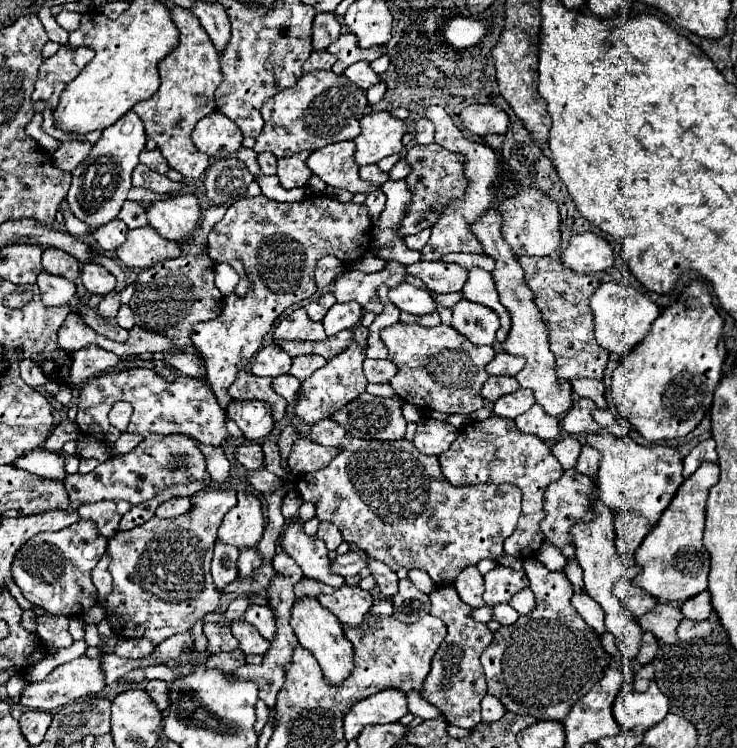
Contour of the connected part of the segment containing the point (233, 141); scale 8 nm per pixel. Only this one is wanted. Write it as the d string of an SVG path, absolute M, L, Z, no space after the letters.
M212 111L198 121L196 129L192 131L192 141L198 151L220 159L238 151L242 145L242 131L226 115Z

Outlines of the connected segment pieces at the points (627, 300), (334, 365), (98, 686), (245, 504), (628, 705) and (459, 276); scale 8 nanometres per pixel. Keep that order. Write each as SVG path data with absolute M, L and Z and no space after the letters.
M602 283L592 295L590 307L594 311L596 341L602 349L610 353L610 359L614 357L616 361L622 361L622 357L626 357L626 353L630 353L646 337L650 325L660 315L660 307L654 301L650 301L634 287L620 285L620 283Z
M356 325L352 329L352 337L354 341L350 343L348 349L344 349L342 353L338 353L336 357L328 359L328 363L318 369L318 373L314 373L312 377L308 377L306 381L300 383L300 393L298 393L298 401L294 403L294 413L300 421L304 423L318 423L322 419L332 419L334 413L338 409L342 409L344 405L348 405L350 401L354 401L360 393L366 391L366 377L362 373L362 363L366 359L364 355L364 347L366 347L366 337L368 337L368 329L364 329L362 325Z
M86 655L74 659L70 662L64 663L48 677L46 681L40 681L40 683L32 683L26 687L24 695L20 697L20 703L24 707L32 707L32 709L40 709L40 711L52 711L56 707L62 707L66 703L72 703L80 697L88 697L88 695L96 695L104 689L104 673L100 673L100 659L89 658Z
M238 491L238 505L226 513L218 529L218 541L232 543L238 549L256 547L262 531L264 515L260 499L248 491Z
M650 681L648 691L644 693L620 693L614 701L614 713L622 729L648 729L666 717L668 697L658 689L654 681Z
M418 261L406 269L408 274L422 279L432 295L462 291L462 285L468 277L468 269L446 261Z

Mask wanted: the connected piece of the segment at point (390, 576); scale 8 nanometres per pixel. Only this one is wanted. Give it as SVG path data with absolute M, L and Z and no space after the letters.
M370 559L368 569L372 571L372 575L376 579L376 585L378 585L380 593L384 597L394 597L394 593L398 593L398 577L396 577L396 573L388 565L384 565L382 561Z

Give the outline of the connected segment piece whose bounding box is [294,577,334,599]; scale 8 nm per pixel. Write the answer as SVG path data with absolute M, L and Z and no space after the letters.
M304 577L302 581L298 581L298 585L294 585L294 593L296 593L296 599L302 599L306 595L320 595L320 593L334 593L334 589L330 585L324 585L320 581L314 581L314 579L308 579Z

